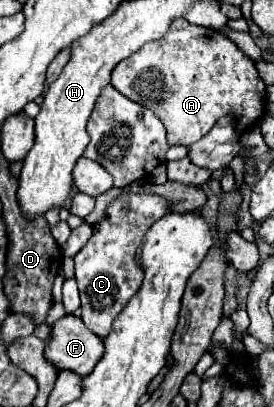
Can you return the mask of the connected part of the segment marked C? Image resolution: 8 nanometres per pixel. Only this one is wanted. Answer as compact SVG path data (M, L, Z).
M121 194L117 196L105 210L105 216L93 224L93 236L83 250L75 256L75 280L81 292L81 320L83 324L97 334L99 338L105 338L111 332L111 324L117 318L119 310L127 306L131 296L137 294L141 282L143 282L143 270L135 262L137 248L147 232L147 226L151 226L155 220L159 220L163 214L167 214L169 206L163 196L157 194Z

